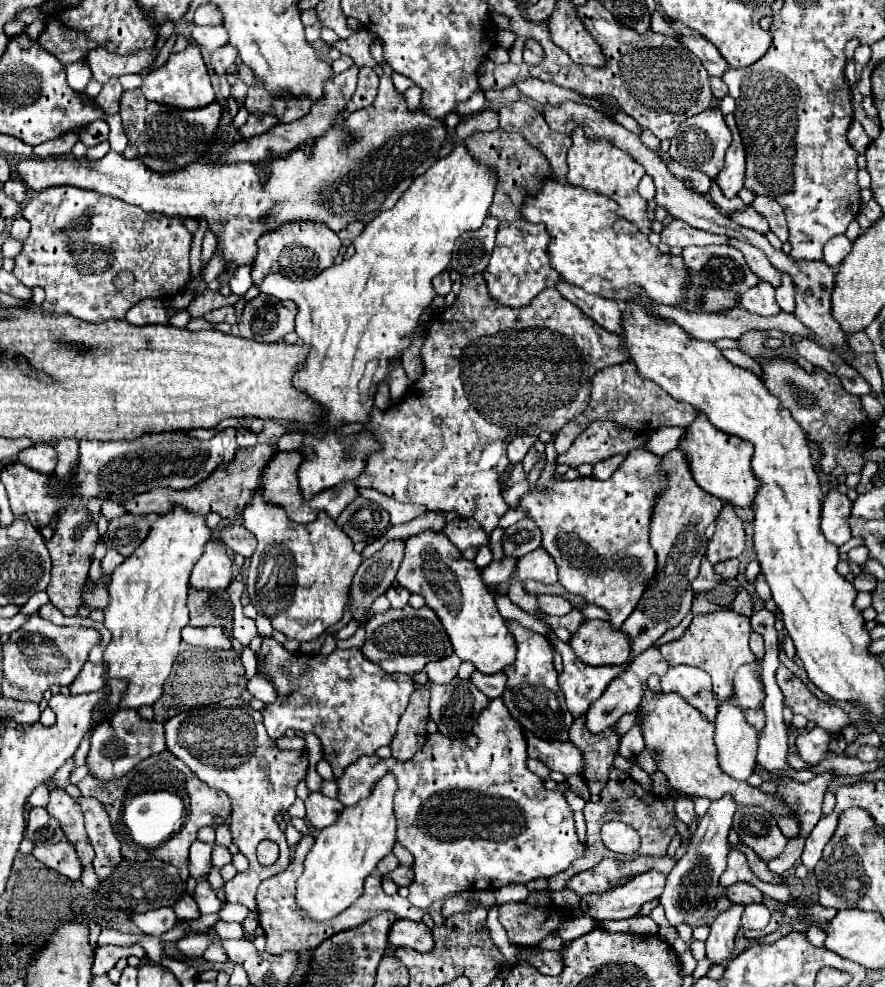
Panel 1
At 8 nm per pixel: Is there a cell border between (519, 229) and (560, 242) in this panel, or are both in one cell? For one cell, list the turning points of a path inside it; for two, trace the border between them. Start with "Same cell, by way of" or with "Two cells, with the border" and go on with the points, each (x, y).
Two cells, with the border (523, 218), (534, 223), (545, 224), (547, 232), (550, 234), (548, 249), (550, 263), (561, 275), (562, 281)

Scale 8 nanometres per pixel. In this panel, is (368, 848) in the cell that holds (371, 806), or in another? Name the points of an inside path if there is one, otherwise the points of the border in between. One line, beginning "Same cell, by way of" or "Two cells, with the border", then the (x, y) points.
Same cell, by way of (378, 828)

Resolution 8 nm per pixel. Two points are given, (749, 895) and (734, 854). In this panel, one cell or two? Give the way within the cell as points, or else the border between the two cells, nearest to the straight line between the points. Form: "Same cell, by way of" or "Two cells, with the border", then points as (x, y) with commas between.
Two cells, with the border (722, 890), (724, 890), (726, 887), (731, 886), (731, 884), (737, 882), (749, 882)

